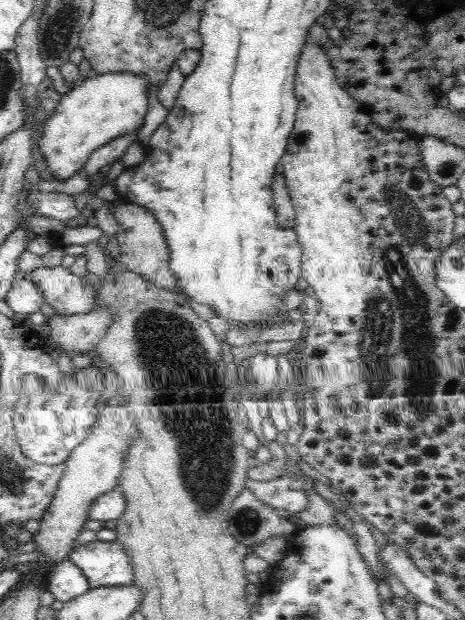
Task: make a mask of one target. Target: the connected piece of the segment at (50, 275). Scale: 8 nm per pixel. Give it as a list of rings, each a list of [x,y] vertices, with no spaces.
[[[38,268],[28,273],[26,279],[40,288],[41,298],[56,308],[56,314],[68,316],[89,311],[96,298],[96,291],[86,279],[72,275],[69,269]]]

